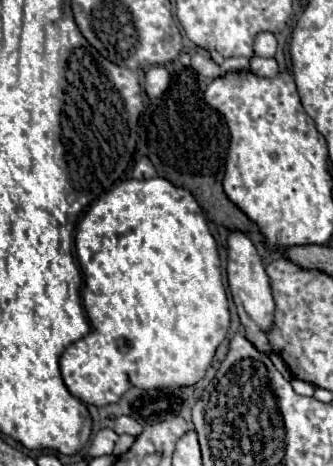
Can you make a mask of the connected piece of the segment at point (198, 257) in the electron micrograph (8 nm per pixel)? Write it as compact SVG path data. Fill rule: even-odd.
M159 176L151 180L123 180L87 210L76 227L74 242L85 278L83 307L91 331L61 356L61 377L69 392L85 404L105 406L117 402L132 386L149 390L199 382L203 360L193 362L193 346L205 340L215 354L229 330L230 312L227 294L223 296L217 244L191 192Z

